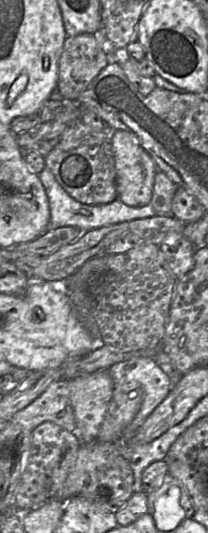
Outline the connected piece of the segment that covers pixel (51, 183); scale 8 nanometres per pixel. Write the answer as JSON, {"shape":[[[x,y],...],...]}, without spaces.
{"shape":[[[45,167],[38,174],[38,176],[44,186],[49,201],[50,221],[47,230],[63,226],[73,226],[81,229],[82,231],[89,231],[91,229],[100,228],[107,225],[117,224],[135,219],[148,218],[156,215],[156,212],[150,203],[141,207],[131,207],[124,204],[118,198],[107,204],[83,204],[72,198],[60,186],[52,172],[47,167]]]}

